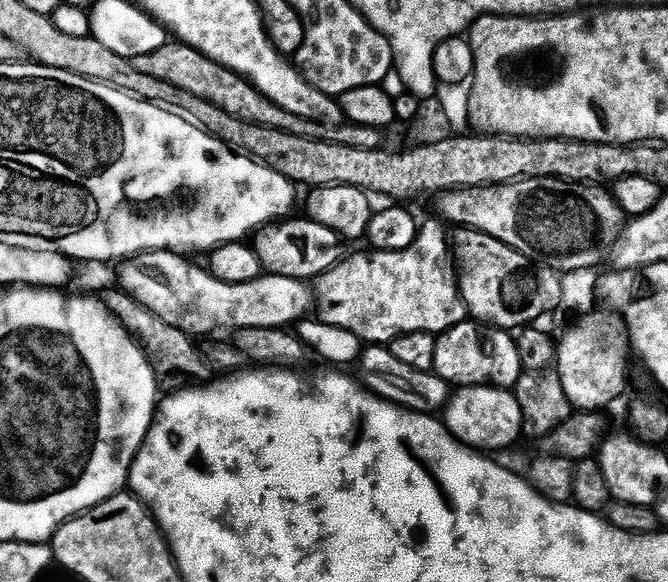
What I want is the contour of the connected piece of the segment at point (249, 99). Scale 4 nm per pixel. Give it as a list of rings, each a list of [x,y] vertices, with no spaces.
[[[183,42],[166,43],[150,54],[131,57],[131,62],[134,70],[138,70],[142,74],[150,74],[150,78],[162,78],[162,82],[170,82],[170,86],[178,86],[178,90],[186,90],[190,94],[218,106],[218,110],[226,110],[226,114],[239,120],[245,120],[251,124],[261,124],[267,128],[282,130],[295,136],[312,138],[317,135],[317,125],[312,121],[303,120],[300,116],[282,110],[243,76],[239,76],[229,68],[224,68],[216,60],[202,55],[197,49]]]

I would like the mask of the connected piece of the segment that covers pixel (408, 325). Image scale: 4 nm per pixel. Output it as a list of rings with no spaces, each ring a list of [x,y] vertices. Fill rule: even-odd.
[[[373,251],[371,255],[352,256],[315,277],[316,308],[323,323],[349,331],[365,345],[384,346],[391,345],[392,340],[404,332],[439,334],[452,327],[449,323],[451,311],[441,293],[428,292],[424,280],[420,280],[416,252]]]

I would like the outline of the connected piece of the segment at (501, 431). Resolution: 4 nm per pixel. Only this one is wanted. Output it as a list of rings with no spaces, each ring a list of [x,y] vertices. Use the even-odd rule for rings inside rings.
[[[460,388],[446,405],[446,427],[461,444],[484,454],[496,454],[521,439],[524,419],[520,404],[511,391],[503,388]]]

